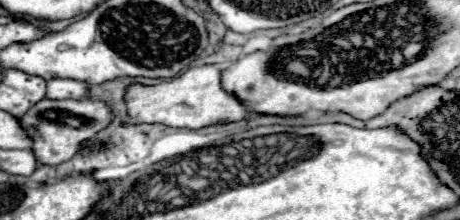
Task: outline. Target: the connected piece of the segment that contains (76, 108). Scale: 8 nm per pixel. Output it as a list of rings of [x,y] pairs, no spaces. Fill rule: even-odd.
[[[41,99],[35,103],[23,117],[19,117],[21,127],[27,131],[27,135],[33,139],[31,151],[41,165],[59,165],[63,161],[69,161],[73,155],[81,151],[81,143],[91,139],[97,131],[105,129],[111,123],[111,111],[101,101],[91,99]]]

